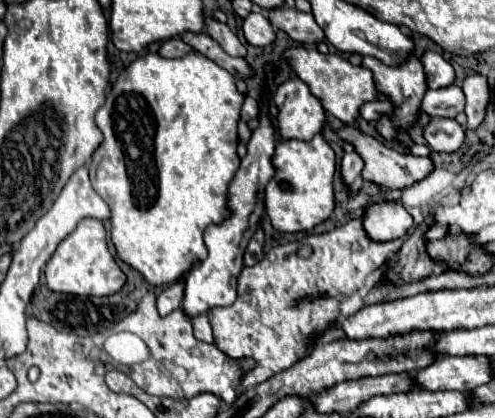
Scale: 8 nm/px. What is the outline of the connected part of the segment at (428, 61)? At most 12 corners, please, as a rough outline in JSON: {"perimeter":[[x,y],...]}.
{"perimeter":[[436,51],[422,61],[430,89],[452,85],[454,69]]}

